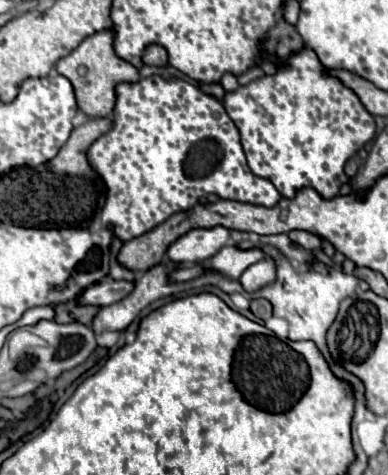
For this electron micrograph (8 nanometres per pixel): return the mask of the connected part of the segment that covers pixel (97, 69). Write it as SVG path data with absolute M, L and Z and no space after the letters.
M102 30L98 34L92 34L76 50L72 50L70 56L60 58L56 62L58 74L66 76L70 80L70 84L74 86L78 108L90 118L100 118L100 116L104 118L112 112L112 108L114 108L114 86L118 82L136 82L138 80L138 70L132 64L120 60L114 54L112 36L114 36L112 30Z

